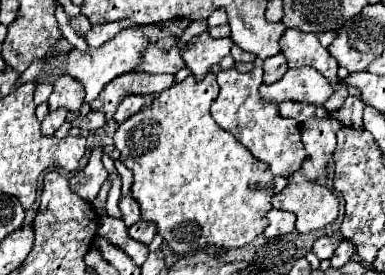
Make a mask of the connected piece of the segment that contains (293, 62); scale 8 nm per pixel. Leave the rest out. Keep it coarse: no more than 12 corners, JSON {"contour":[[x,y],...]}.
{"contour":[[288,29],[280,39],[289,68],[312,65],[330,79],[334,95],[324,105],[338,109],[346,87],[338,63],[316,35]]}

